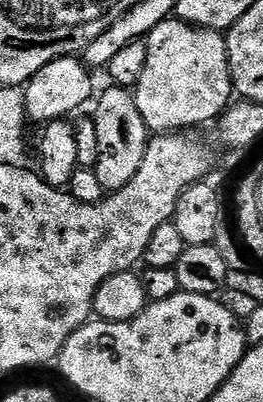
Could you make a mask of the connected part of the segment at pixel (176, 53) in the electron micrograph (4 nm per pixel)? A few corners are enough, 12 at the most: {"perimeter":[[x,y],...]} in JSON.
{"perimeter":[[178,18],[145,39],[148,133],[195,130],[233,100],[224,33]]}

